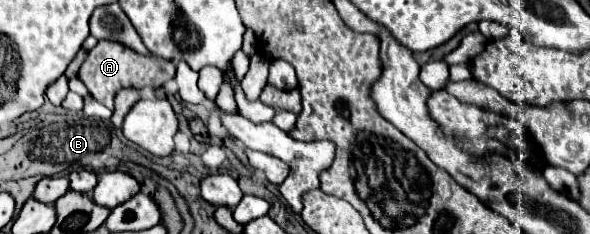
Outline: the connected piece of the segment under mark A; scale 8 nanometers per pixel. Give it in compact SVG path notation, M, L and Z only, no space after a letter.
M99 40L79 70L79 78L85 82L89 92L107 108L113 108L113 98L121 88L145 88L145 86L159 88L173 76L175 76L173 60L163 60L155 54L147 56L137 54L135 50L113 40Z

